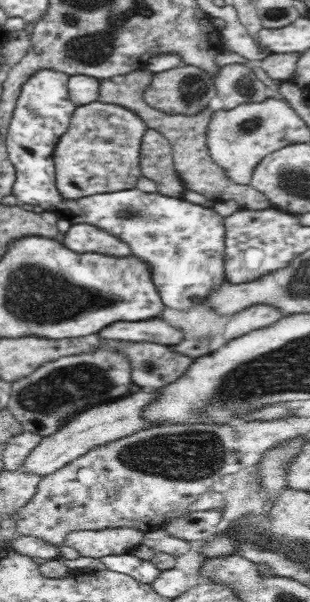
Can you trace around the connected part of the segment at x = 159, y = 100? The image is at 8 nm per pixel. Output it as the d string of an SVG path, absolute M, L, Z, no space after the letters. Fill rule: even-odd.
M189 65L165 70L154 74L149 91L144 92L144 99L150 107L167 111L168 115L197 115L201 109L205 109L213 97L216 96L214 79L201 68ZM149 97L149 99L147 99ZM171 111L171 113L169 113Z

